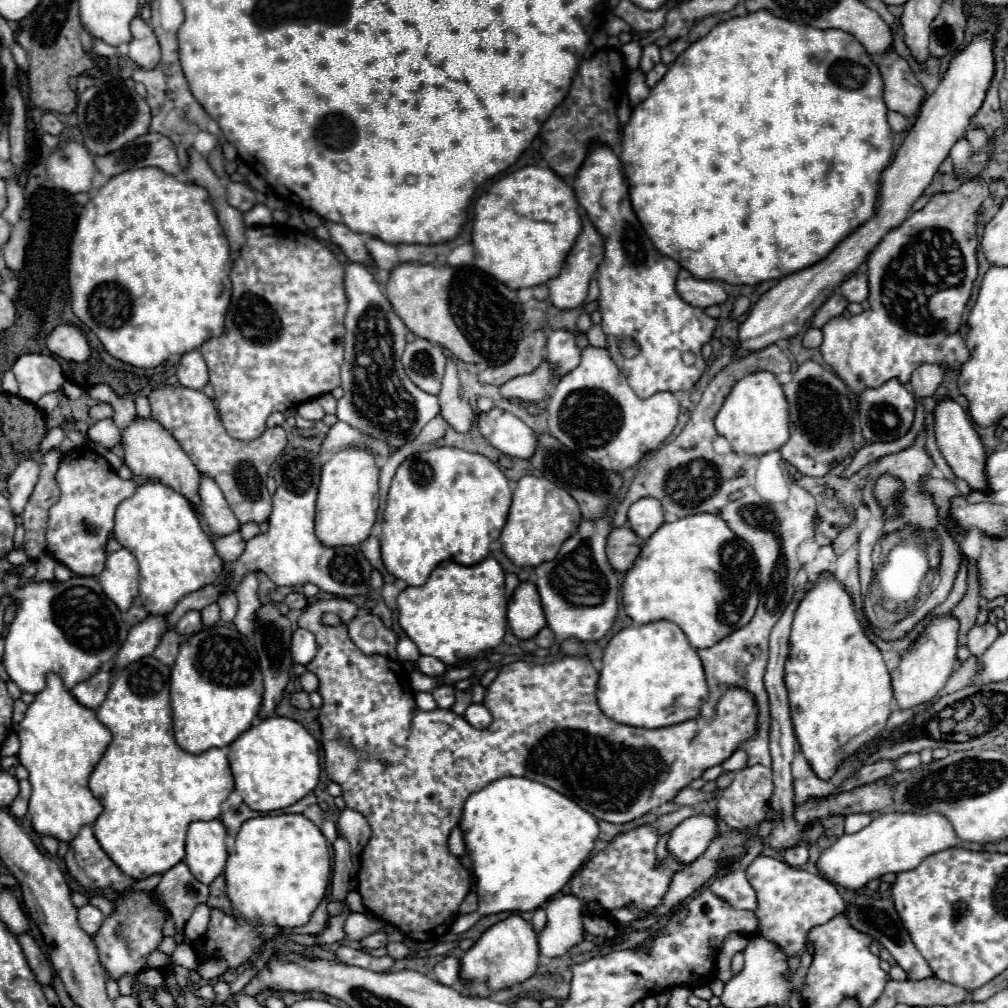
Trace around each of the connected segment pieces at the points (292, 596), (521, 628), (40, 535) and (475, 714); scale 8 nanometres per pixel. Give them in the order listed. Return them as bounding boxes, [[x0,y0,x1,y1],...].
[[284,592,308,610],[507,582,546,640],[22,450,62,560],[464,704,492,728]]

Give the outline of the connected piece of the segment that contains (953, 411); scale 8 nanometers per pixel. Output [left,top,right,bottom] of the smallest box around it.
[934,396,986,490]

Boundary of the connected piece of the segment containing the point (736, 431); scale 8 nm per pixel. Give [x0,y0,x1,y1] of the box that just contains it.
[716,372,790,456]

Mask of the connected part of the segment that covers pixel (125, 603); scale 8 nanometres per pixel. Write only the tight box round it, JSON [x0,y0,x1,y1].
[98,548,138,612]

